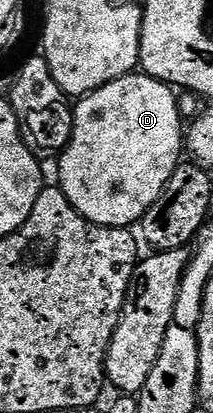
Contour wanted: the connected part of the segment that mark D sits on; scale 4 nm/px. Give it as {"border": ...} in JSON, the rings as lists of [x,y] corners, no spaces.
{"border":[[[134,72],[84,95],[78,102],[81,103],[76,103],[73,110],[73,132],[68,146],[59,154],[60,188],[69,203],[96,226],[132,227],[140,223],[151,204],[159,200],[167,180],[171,180],[175,168],[182,161],[183,119],[178,95],[174,87],[158,78]]]}

